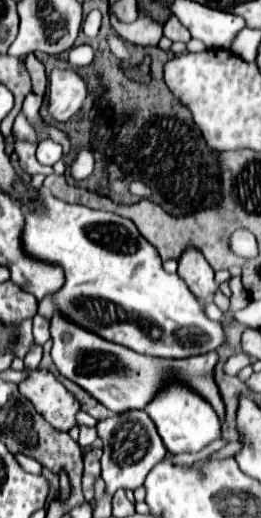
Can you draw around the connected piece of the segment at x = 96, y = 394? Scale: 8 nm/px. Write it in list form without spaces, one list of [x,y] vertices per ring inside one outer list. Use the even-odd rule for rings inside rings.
[[[51,318],[51,336],[53,336],[53,362],[59,370],[61,376],[65,376],[67,380],[75,382],[77,386],[81,386],[87,394],[91,394],[95,400],[99,400],[103,406],[107,406],[111,412],[123,412],[123,410],[131,410],[131,408],[139,408],[143,410],[147,402],[151,402],[151,398],[157,394],[157,390],[169,382],[169,380],[179,380],[183,384],[189,384],[195,392],[199,392],[207,402],[211,402],[211,406],[215,408],[215,412],[219,414],[219,418],[223,418],[223,402],[217,390],[217,384],[213,380],[213,368],[217,362],[217,354],[215,352],[207,352],[201,356],[191,356],[191,358],[183,358],[183,360],[167,360],[167,358],[153,358],[153,356],[145,356],[145,354],[137,354],[131,348],[123,348],[119,344],[107,342],[103,338],[99,338],[97,334],[91,334],[89,330],[79,330],[79,326],[71,326],[71,322],[67,322],[67,318]]]

